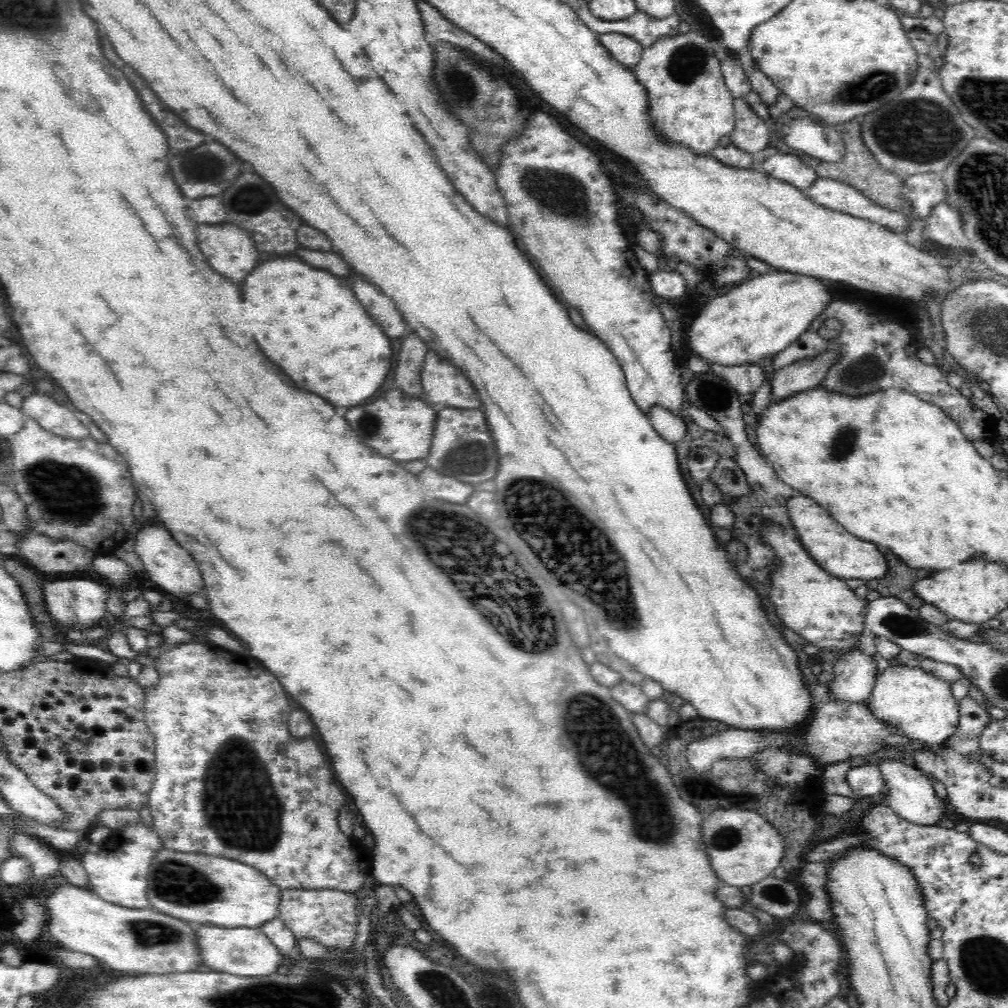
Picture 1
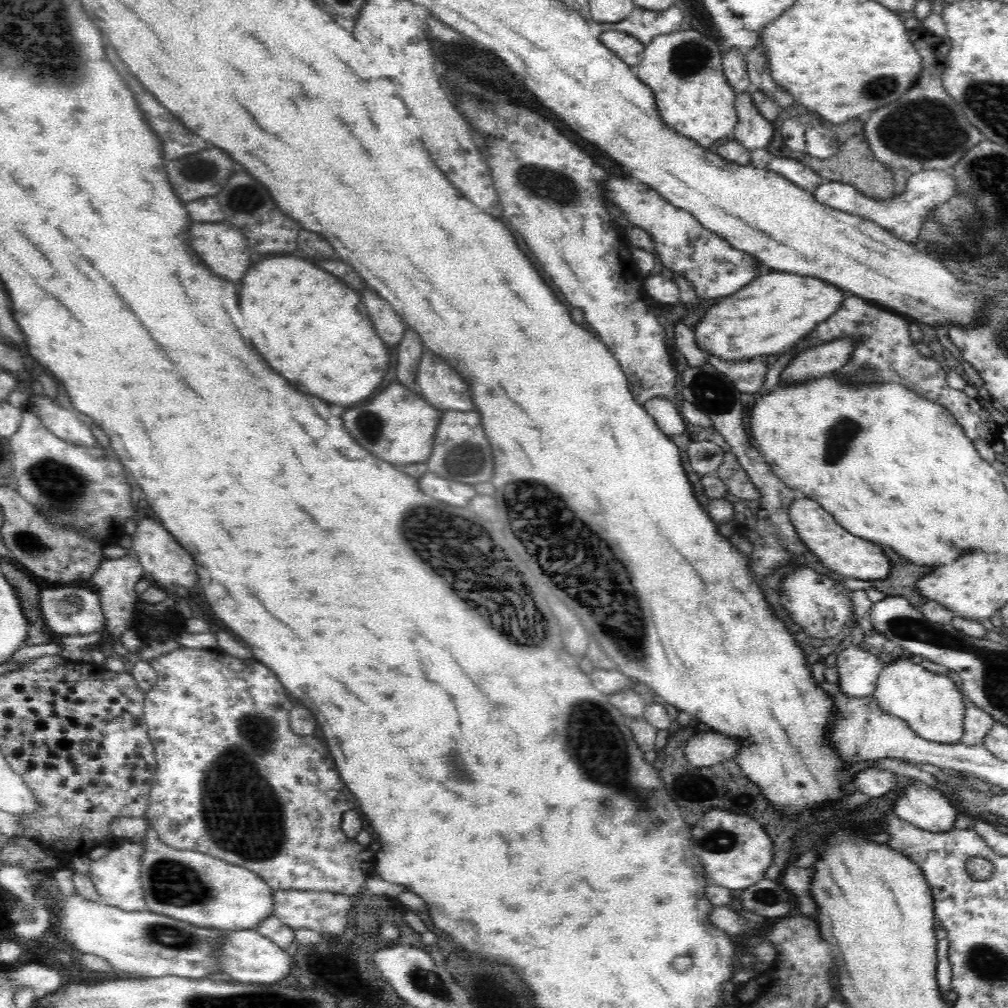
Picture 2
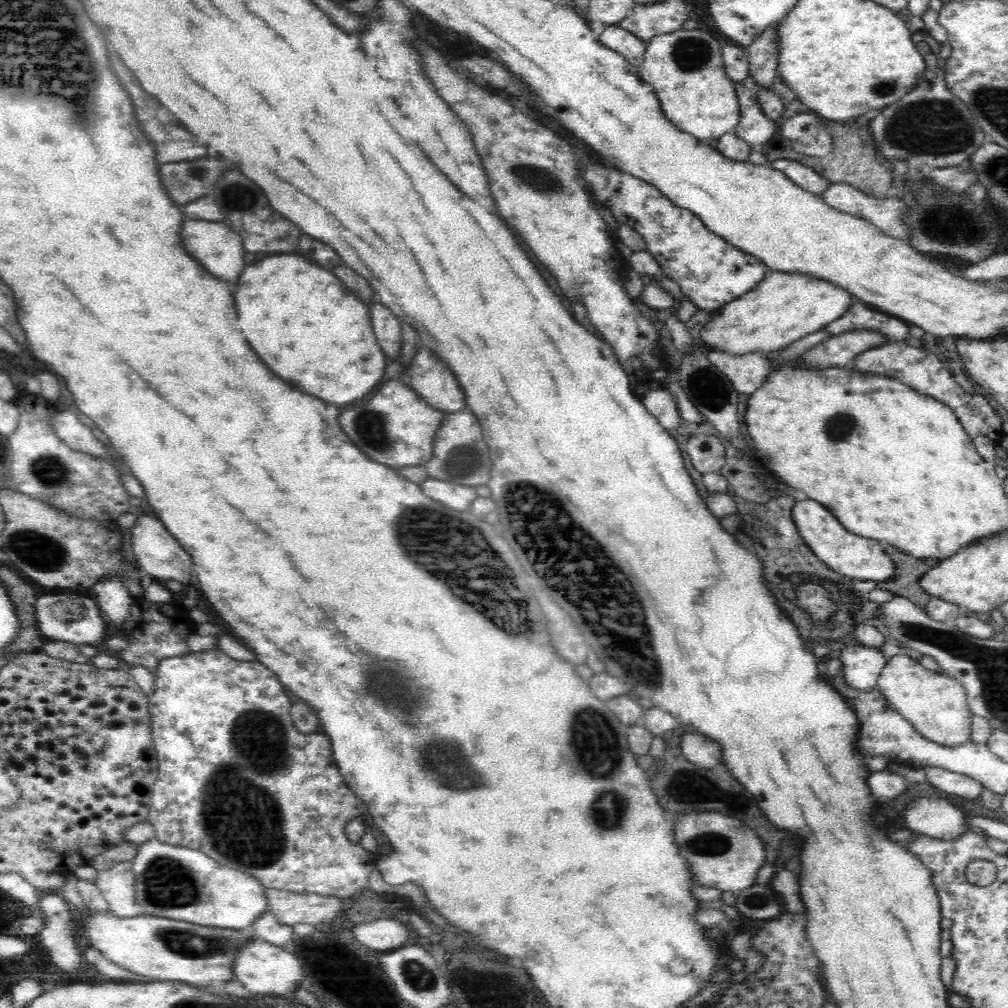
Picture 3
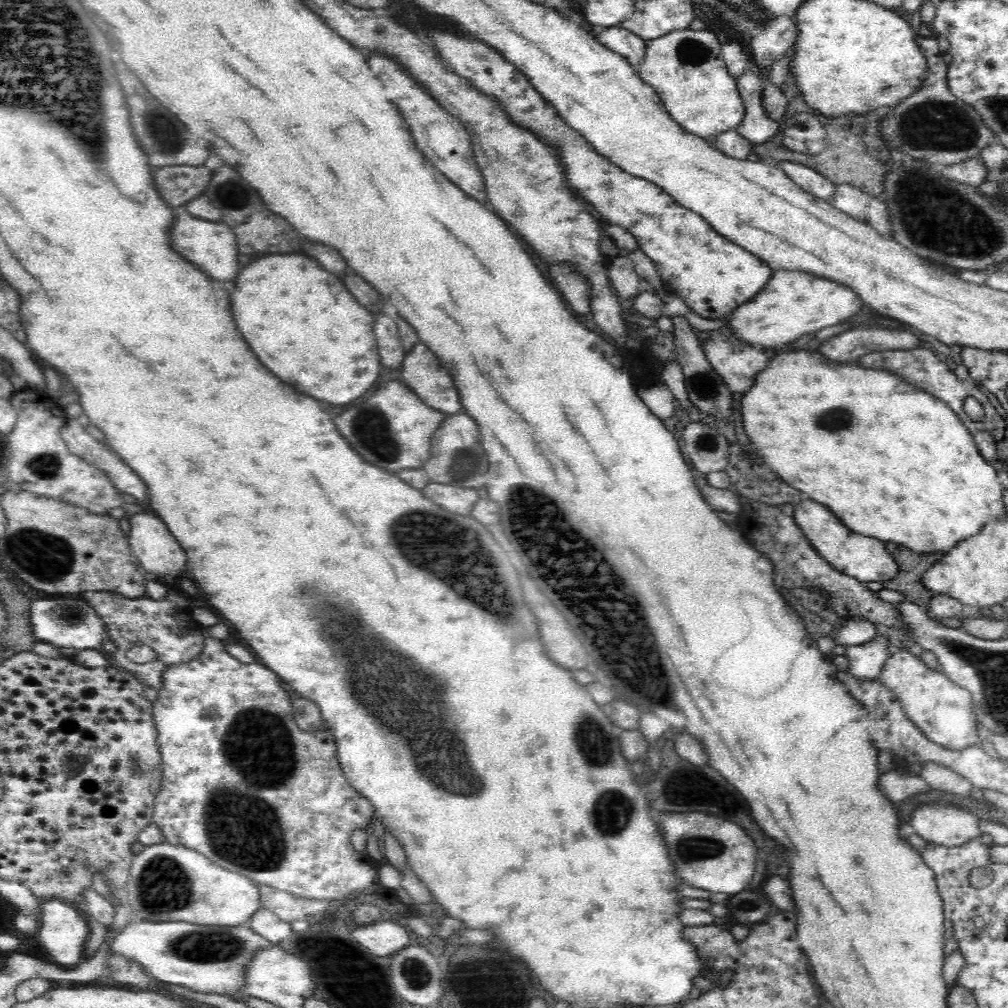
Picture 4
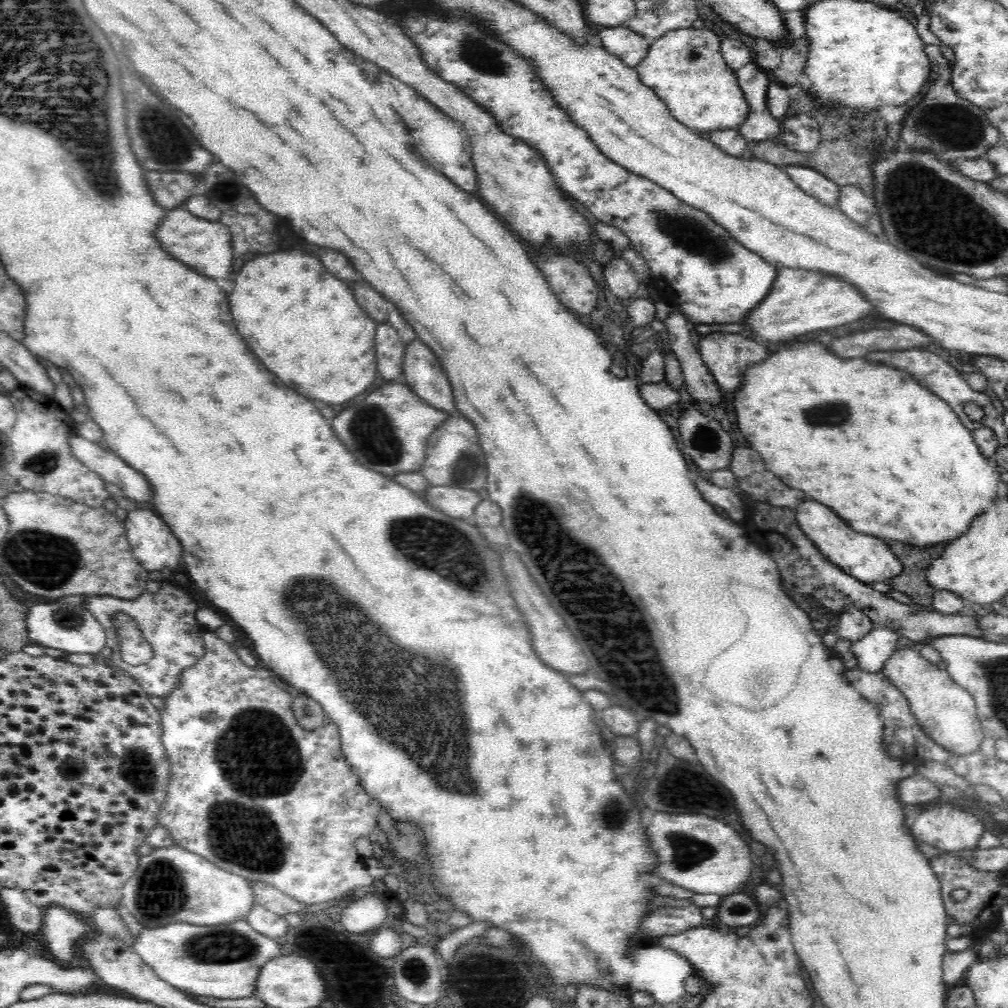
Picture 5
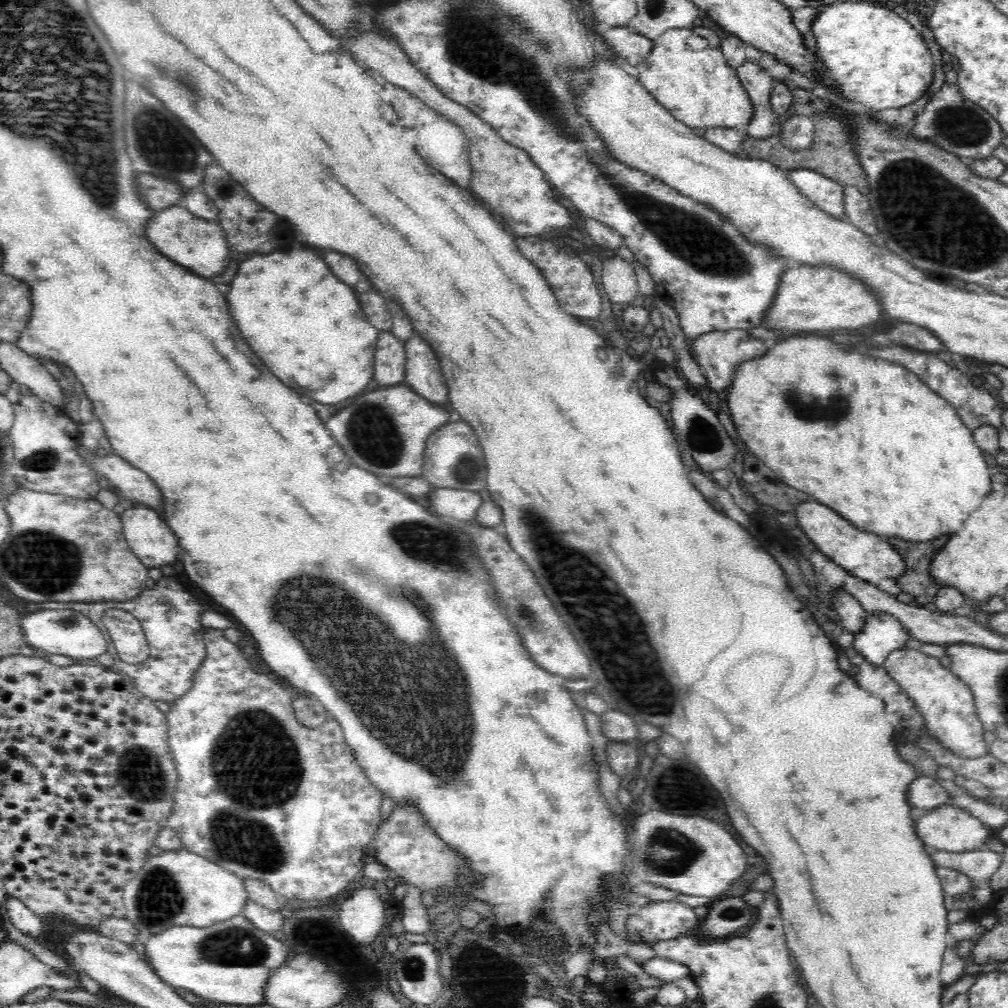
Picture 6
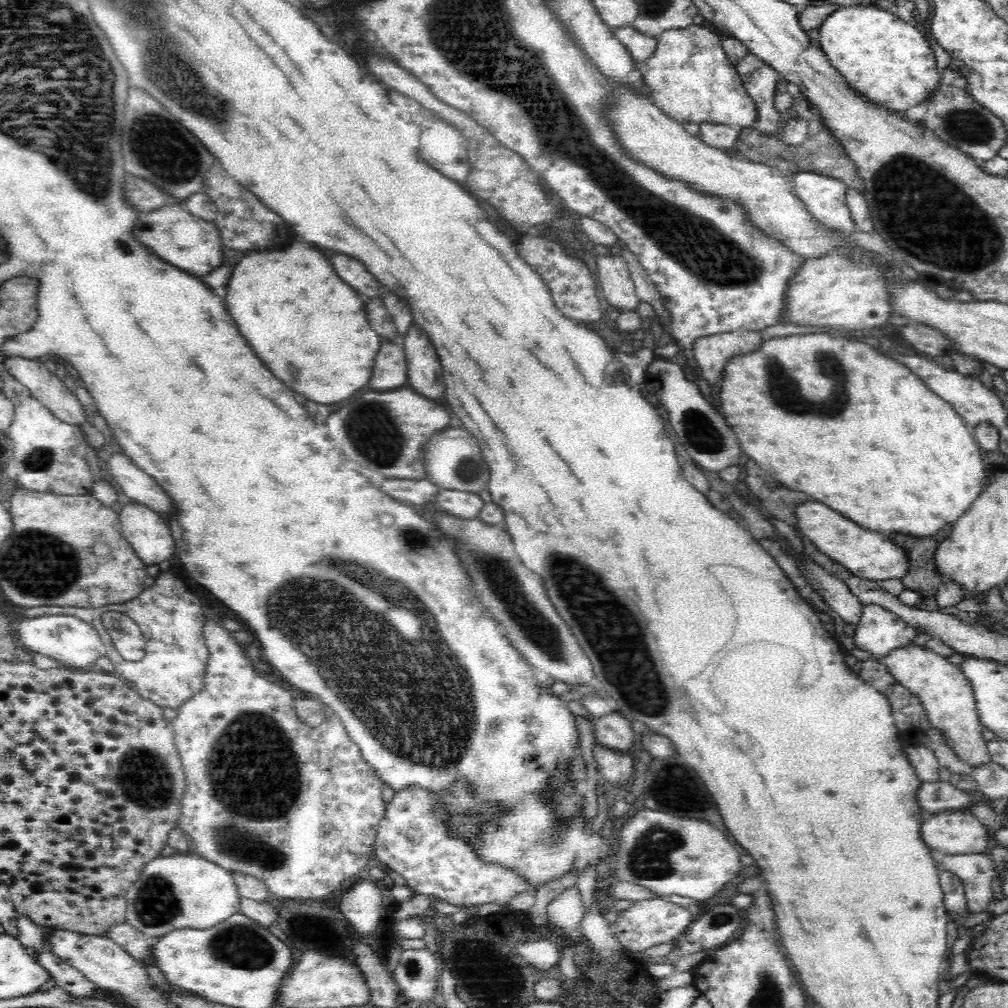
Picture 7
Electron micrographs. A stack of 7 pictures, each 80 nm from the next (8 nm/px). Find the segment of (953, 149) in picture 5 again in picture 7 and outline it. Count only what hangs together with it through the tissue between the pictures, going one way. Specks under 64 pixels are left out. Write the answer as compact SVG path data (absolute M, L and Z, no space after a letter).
M941 83L938 88L942 88L942 98L930 98L926 102L927 112L918 123L931 129L940 140L955 145L960 152L967 153L968 157L977 162L988 161L998 156L998 152L1006 145L1007 128L1003 120L973 98L954 98L954 94L962 92L962 84L956 84L956 88L952 88Z

